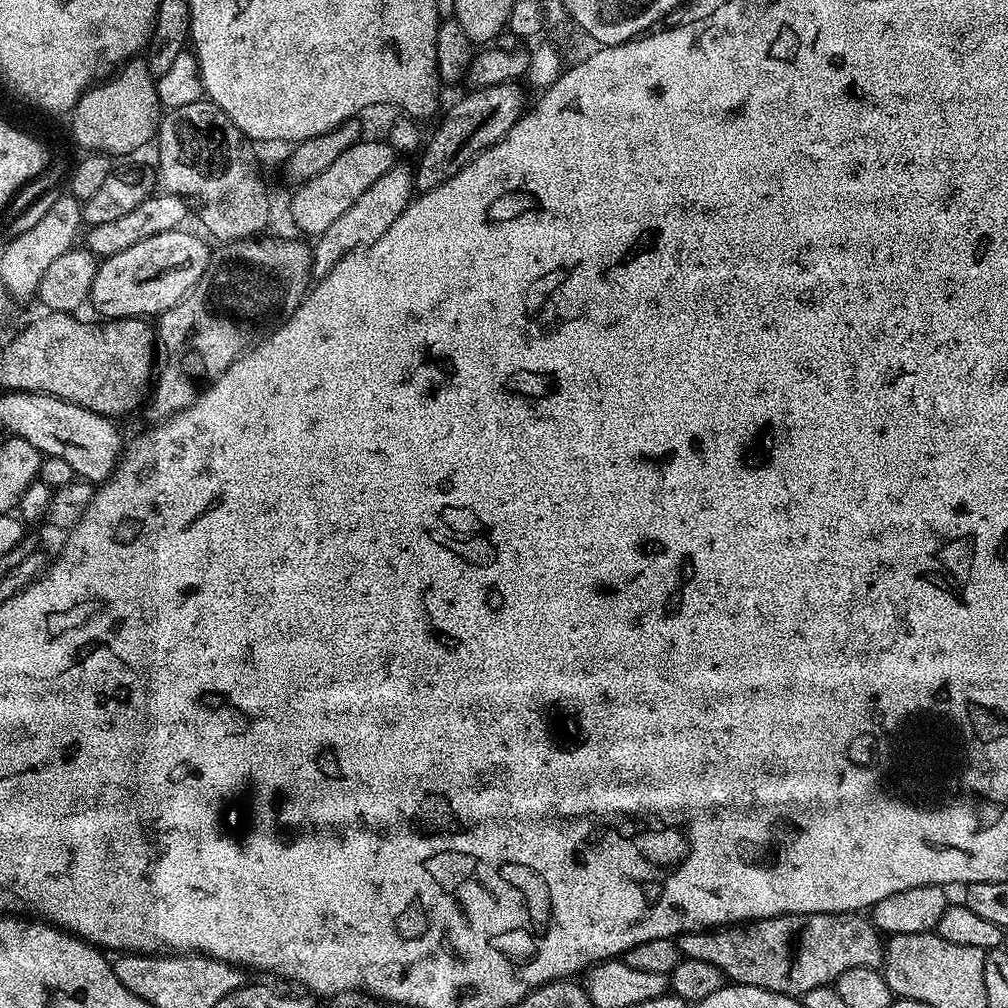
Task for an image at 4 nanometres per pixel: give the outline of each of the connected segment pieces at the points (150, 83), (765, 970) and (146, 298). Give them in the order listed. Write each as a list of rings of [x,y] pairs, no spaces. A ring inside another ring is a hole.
[[[133,58],[115,74],[109,75],[99,92],[85,96],[76,111],[75,147],[85,148],[88,154],[107,154],[128,158],[139,148],[151,145],[160,130],[162,105],[156,89],[156,77],[150,74],[147,59]]]
[[[819,912],[803,916],[771,916],[765,920],[750,920],[742,924],[720,926],[715,930],[686,932],[679,937],[680,951],[687,958],[698,958],[698,962],[710,962],[718,966],[722,974],[733,984],[749,984],[762,990],[777,992],[783,996],[803,997],[806,990],[814,986],[832,984],[846,970],[855,968],[879,969],[884,963],[885,941],[872,925],[871,919],[854,912]]]
[[[163,232],[99,261],[88,300],[97,317],[110,320],[156,318],[183,300],[210,263],[210,248],[192,232]]]

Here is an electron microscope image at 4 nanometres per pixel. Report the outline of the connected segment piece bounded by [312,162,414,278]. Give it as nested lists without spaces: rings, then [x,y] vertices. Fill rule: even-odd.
[[[397,162],[390,170],[386,170],[386,174],[382,174],[382,178],[378,178],[378,182],[374,182],[374,186],[366,190],[366,194],[362,194],[362,198],[358,198],[358,202],[354,202],[354,206],[350,206],[350,210],[346,210],[346,214],[338,214],[334,222],[323,225],[324,233],[317,238],[312,248],[313,277],[324,276],[348,252],[363,248],[364,245],[372,244],[373,241],[382,238],[382,234],[386,234],[386,230],[394,226],[402,210],[406,210],[406,206],[412,203],[413,199],[413,169],[407,168],[403,162]]]

